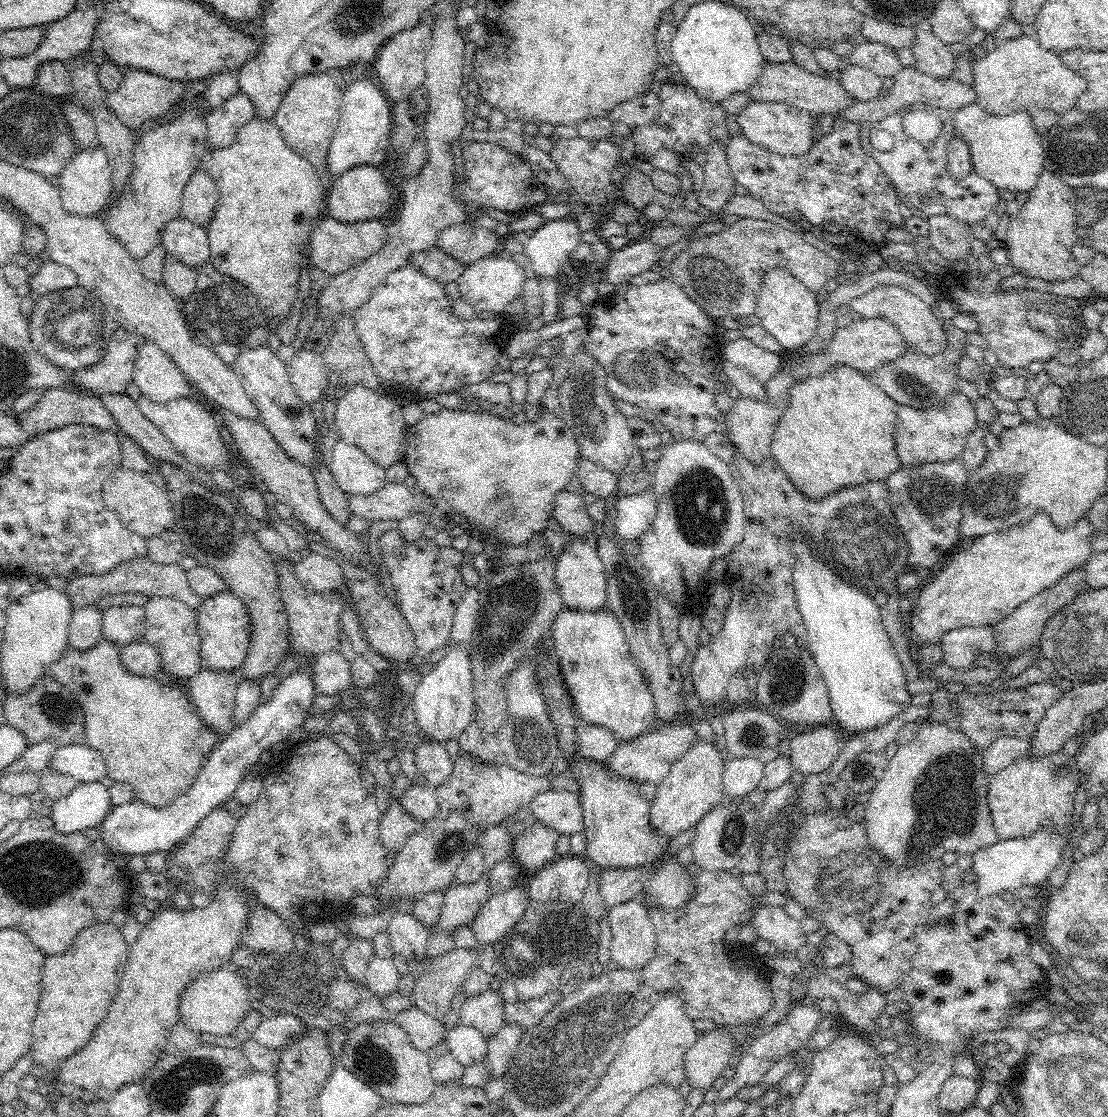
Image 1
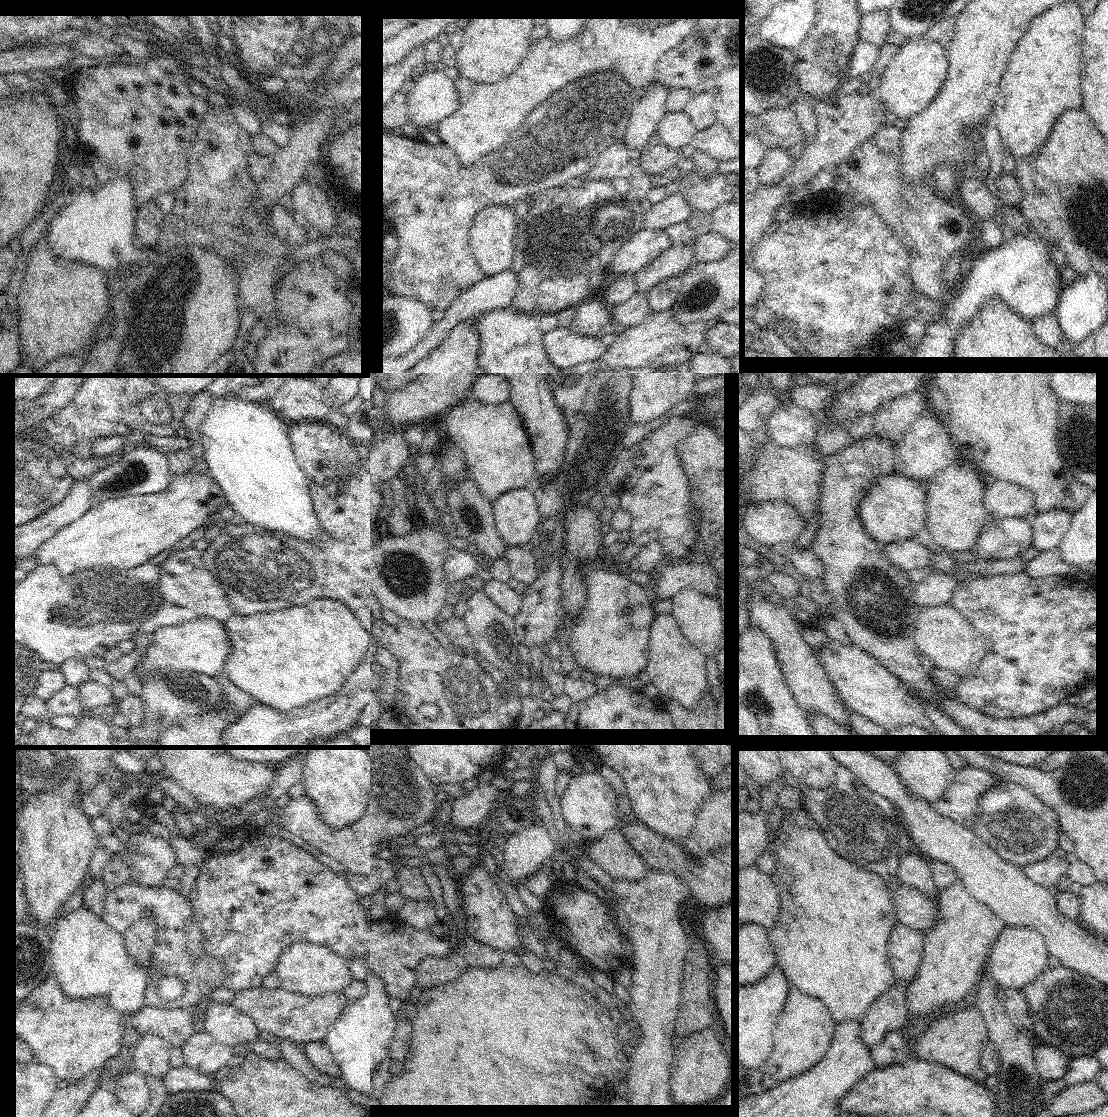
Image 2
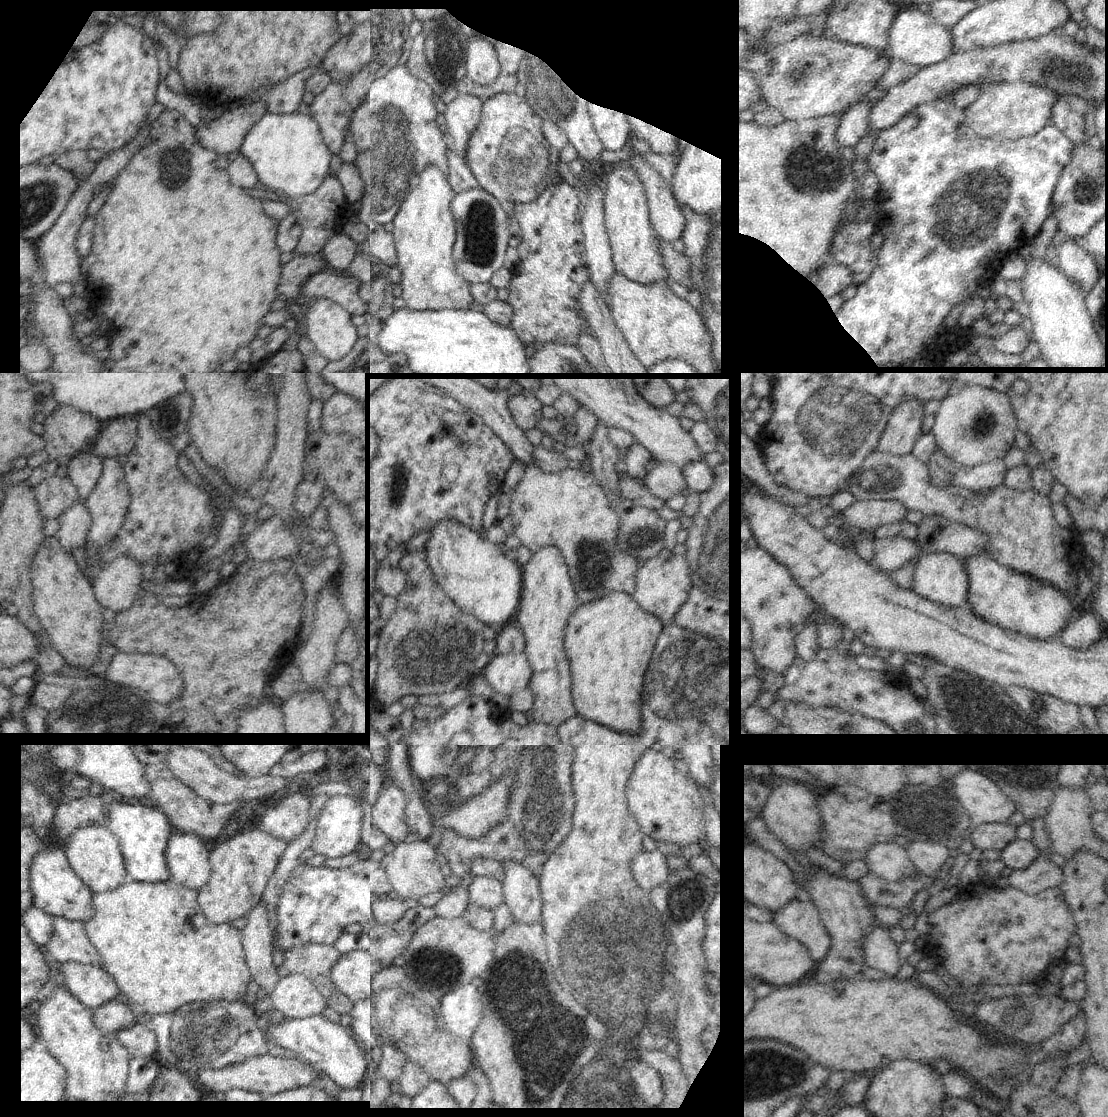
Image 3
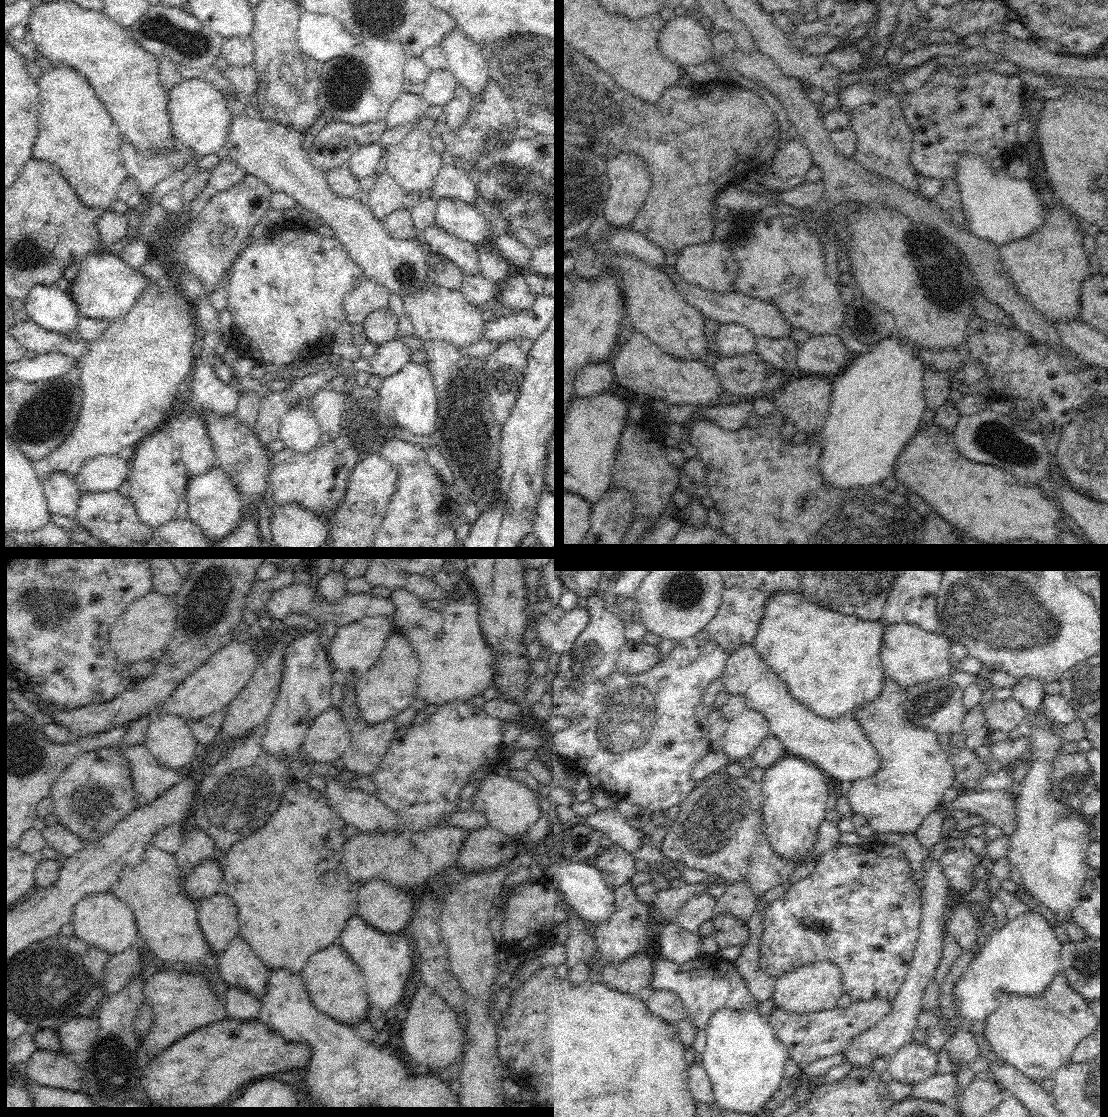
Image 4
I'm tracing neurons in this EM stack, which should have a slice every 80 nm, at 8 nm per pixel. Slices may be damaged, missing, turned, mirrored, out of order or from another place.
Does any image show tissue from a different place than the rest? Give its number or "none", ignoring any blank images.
none

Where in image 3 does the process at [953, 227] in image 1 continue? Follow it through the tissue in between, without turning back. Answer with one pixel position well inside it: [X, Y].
[524, 410]

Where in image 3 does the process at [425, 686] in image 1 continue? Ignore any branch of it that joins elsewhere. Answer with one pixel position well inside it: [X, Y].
[984, 802]

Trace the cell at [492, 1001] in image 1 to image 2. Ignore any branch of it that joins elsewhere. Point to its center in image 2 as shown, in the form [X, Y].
[658, 160]

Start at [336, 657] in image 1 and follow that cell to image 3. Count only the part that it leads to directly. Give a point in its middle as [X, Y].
[886, 861]

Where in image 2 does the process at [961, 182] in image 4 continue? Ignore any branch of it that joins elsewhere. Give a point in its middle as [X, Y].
[101, 227]

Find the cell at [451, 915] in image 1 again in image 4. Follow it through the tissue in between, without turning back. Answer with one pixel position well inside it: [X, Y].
[465, 256]

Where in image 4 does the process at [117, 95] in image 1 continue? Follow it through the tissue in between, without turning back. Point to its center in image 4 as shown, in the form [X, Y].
[180, 1001]

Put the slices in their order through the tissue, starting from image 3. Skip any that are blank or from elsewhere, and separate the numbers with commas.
3, 4, 2, 1

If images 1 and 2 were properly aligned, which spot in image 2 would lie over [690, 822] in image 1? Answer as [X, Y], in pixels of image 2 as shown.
[429, 354]

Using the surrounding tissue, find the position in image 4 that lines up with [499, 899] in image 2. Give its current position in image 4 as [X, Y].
[603, 929]

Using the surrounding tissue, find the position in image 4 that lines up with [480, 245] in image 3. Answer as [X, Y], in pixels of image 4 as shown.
[997, 439]

